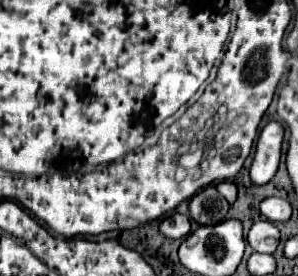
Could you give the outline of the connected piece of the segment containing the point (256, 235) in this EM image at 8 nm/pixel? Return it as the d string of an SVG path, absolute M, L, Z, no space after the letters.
M267 220L255 222L247 234L247 242L255 252L273 254L279 244L279 228Z

